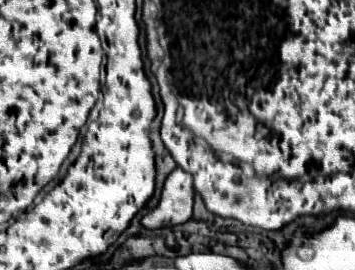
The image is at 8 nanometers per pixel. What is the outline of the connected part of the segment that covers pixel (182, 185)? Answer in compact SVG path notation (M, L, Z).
M175 168L165 180L161 202L147 216L143 216L141 224L149 230L185 224L193 214L193 196L193 176Z

